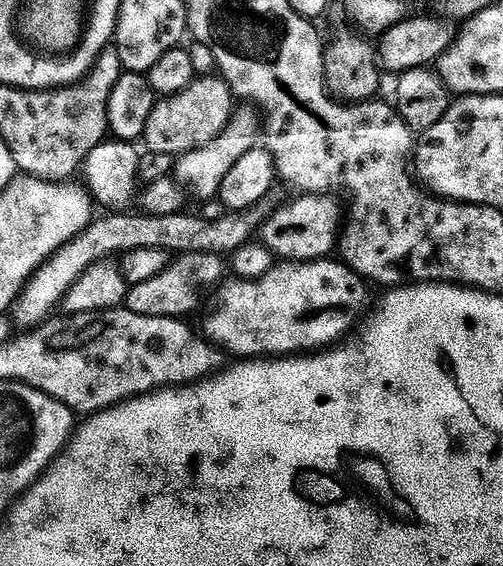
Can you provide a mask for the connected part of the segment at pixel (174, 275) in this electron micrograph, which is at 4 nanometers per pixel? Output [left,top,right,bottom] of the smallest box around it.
[127,252,225,320]

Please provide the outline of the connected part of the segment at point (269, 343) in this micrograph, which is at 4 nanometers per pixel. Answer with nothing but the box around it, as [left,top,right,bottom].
[206,258,369,358]

